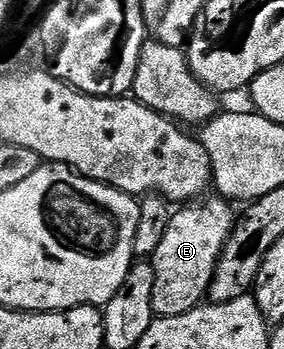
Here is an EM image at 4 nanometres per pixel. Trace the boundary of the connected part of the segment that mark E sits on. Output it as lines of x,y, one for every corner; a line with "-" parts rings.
208,195
203,199
197,199
191,203
185,204
183,207
177,208
173,212
172,218
170,219
170,227
166,227
166,236
162,238
162,243
158,246
158,251
153,253
150,260
154,267
154,299
152,300
152,312
156,317
173,317
174,315
186,315
186,311
191,309
197,309
199,305
207,298
208,288
210,283
214,279
214,271
218,267
218,259
222,255
222,251
226,247
226,243
232,235
232,230
237,225
237,214
232,214
233,206
229,204
225,198
219,195

